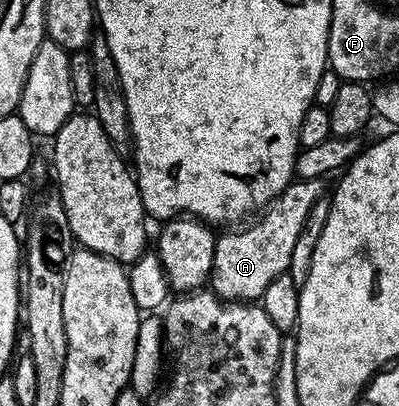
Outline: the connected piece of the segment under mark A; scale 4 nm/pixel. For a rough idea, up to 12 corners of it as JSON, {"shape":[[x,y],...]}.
{"shape":[[323,178],[294,180],[221,233],[212,293],[255,303],[288,273]]}

